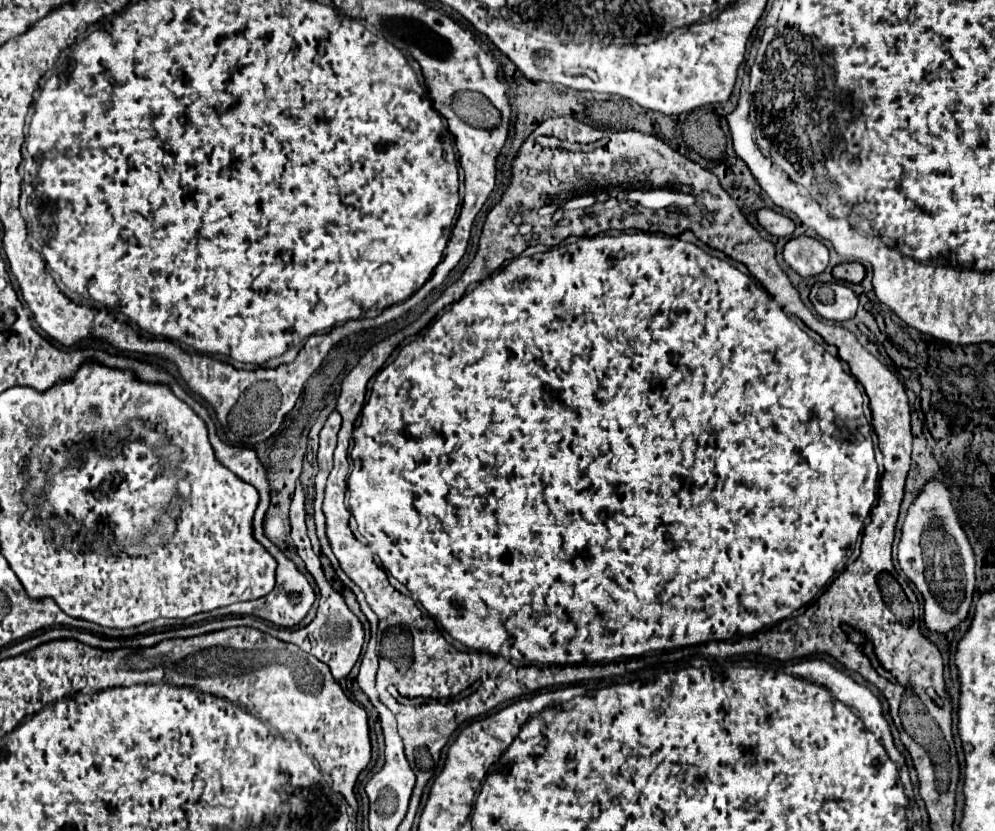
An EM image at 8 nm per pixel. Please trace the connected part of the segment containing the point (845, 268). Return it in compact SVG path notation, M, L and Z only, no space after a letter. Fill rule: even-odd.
M841 262L833 268L833 276L837 280L843 280L843 282L851 282L851 284L859 284L865 276L865 268L863 264L859 262Z

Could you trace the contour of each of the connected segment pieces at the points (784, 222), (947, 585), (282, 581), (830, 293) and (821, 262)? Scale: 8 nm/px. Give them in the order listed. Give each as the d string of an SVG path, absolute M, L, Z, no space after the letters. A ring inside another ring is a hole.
M761 208L761 210L757 212L757 220L759 220L759 224L761 224L769 234L773 234L773 236L777 236L777 238L781 238L781 236L791 236L793 230L795 230L795 224L793 224L793 220L791 220L789 216L779 214L779 212L771 210L771 208Z
M931 478L909 506L897 560L905 576L923 594L923 620L931 632L949 632L967 618L975 590L975 554L943 480ZM923 540L929 540L929 544L923 544Z
M259 496L257 512L255 512L255 516L253 516L253 538L277 560L277 584L275 584L275 590L273 590L269 596L259 598L259 600L253 600L253 602L243 602L243 604L233 604L233 606L227 606L227 608L213 610L213 612L205 614L205 620L213 620L213 618L219 618L219 616L235 614L235 616L255 616L255 618L267 620L267 622L271 622L271 624L275 624L275 626L291 628L291 626L299 624L299 622L307 616L307 612L309 612L309 608L311 608L311 604L313 604L313 600L315 600L315 592L313 592L313 588L309 586L307 578L297 570L297 566L295 566L291 560L287 560L287 558L283 556L283 552L281 552L273 542L269 544L269 538L263 534L263 518L265 518L267 508L269 508L269 496Z
M817 282L811 288L809 300L815 306L817 314L821 314L827 320L837 320L837 322L851 320L859 306L855 292L837 282L833 282L833 284Z
M795 236L783 248L785 262L803 278L821 274L829 264L827 246L811 236Z

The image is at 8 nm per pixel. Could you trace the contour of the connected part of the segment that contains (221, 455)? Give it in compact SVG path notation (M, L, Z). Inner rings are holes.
M203 408L203 410L197 410L197 414L203 416L203 420L207 422L209 442L213 444L217 460L221 464L225 464L225 468L229 468L235 476L239 476L241 480L245 480L245 482L255 486L257 472L259 472L259 458L257 458L257 454L253 450L249 450L249 448L233 448L233 446L221 442L217 432L215 432L215 424L213 424L209 412Z

